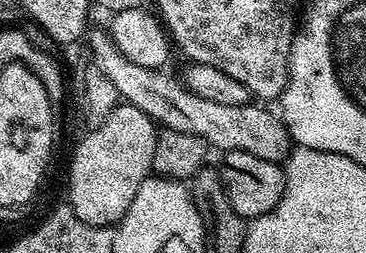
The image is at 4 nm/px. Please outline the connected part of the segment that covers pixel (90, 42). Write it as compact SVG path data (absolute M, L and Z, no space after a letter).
M106 27L94 28L86 33L85 45L91 51L93 63L105 74L105 78L109 78L109 82L113 82L113 86L117 86L120 101L137 106L137 110L149 114L156 125L164 129L192 132L212 149L219 148L220 153L241 150L245 154L257 154L257 158L265 158L274 164L286 161L293 141L287 132L287 125L276 113L274 116L267 109L270 107L255 102L225 106L224 103L201 98L189 91L178 75L170 76L163 68L146 68L137 66L137 62L129 62L129 58L125 58L121 50L117 50Z

